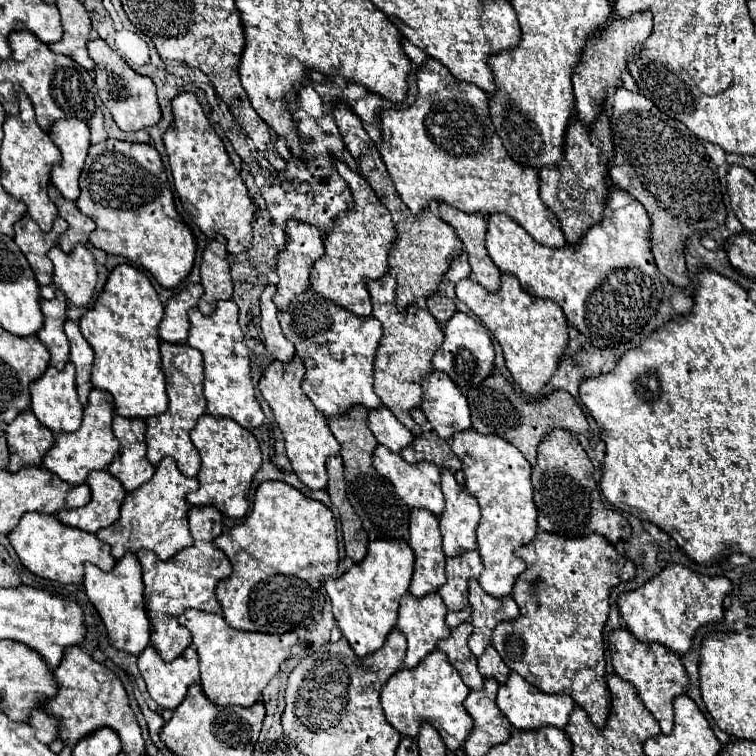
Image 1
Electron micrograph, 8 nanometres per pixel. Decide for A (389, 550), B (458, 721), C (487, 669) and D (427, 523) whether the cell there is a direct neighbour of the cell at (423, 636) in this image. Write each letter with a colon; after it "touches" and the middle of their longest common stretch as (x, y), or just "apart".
A: touches (398, 607)
B: touches (421, 659)
C: apart
D: touches (421, 596)

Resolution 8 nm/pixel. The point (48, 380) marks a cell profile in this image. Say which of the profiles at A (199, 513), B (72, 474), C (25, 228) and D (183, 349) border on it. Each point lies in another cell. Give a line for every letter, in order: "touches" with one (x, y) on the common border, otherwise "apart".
A: apart
B: touches (79, 425)
C: apart
D: apart

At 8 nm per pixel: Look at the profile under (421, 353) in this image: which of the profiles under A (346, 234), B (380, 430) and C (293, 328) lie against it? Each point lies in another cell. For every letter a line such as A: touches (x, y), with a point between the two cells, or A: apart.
A: touches (369, 291)
B: touches (399, 420)
C: touches (375, 357)

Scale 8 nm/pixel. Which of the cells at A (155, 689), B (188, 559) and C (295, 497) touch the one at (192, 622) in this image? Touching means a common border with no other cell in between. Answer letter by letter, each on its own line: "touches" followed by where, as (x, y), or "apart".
A: touches (198, 661)
B: touches (185, 626)
C: touches (250, 630)

